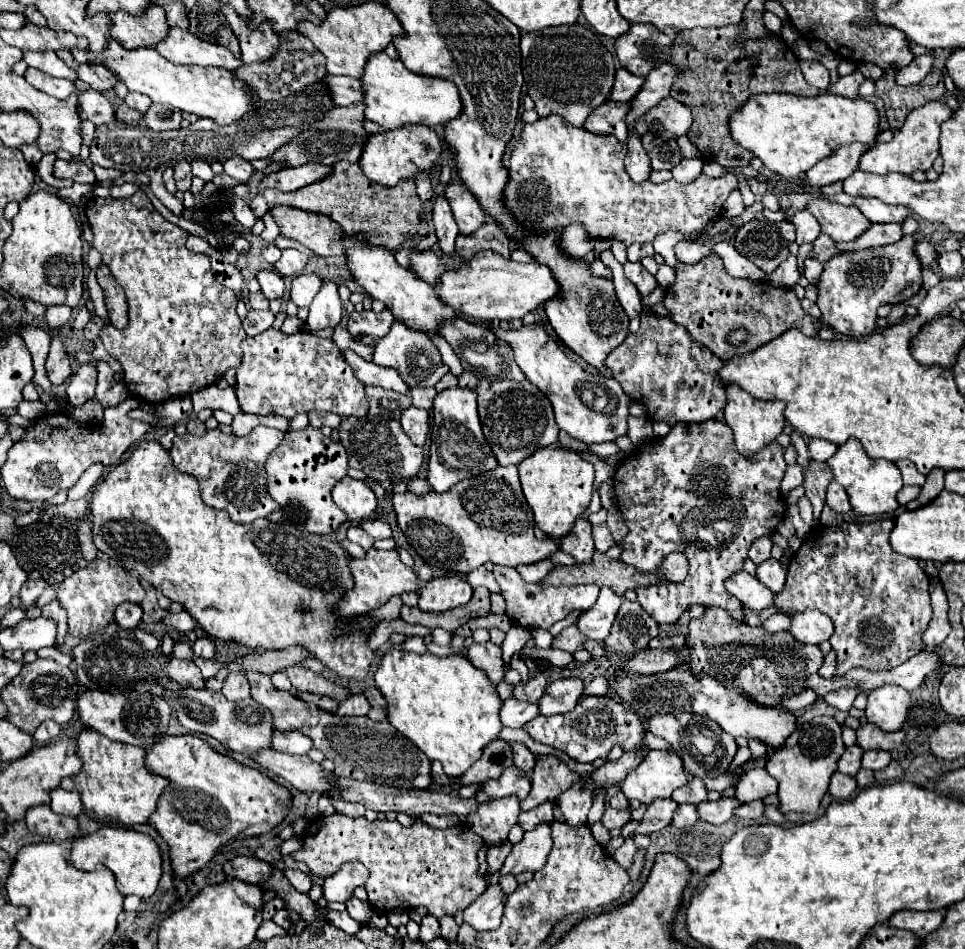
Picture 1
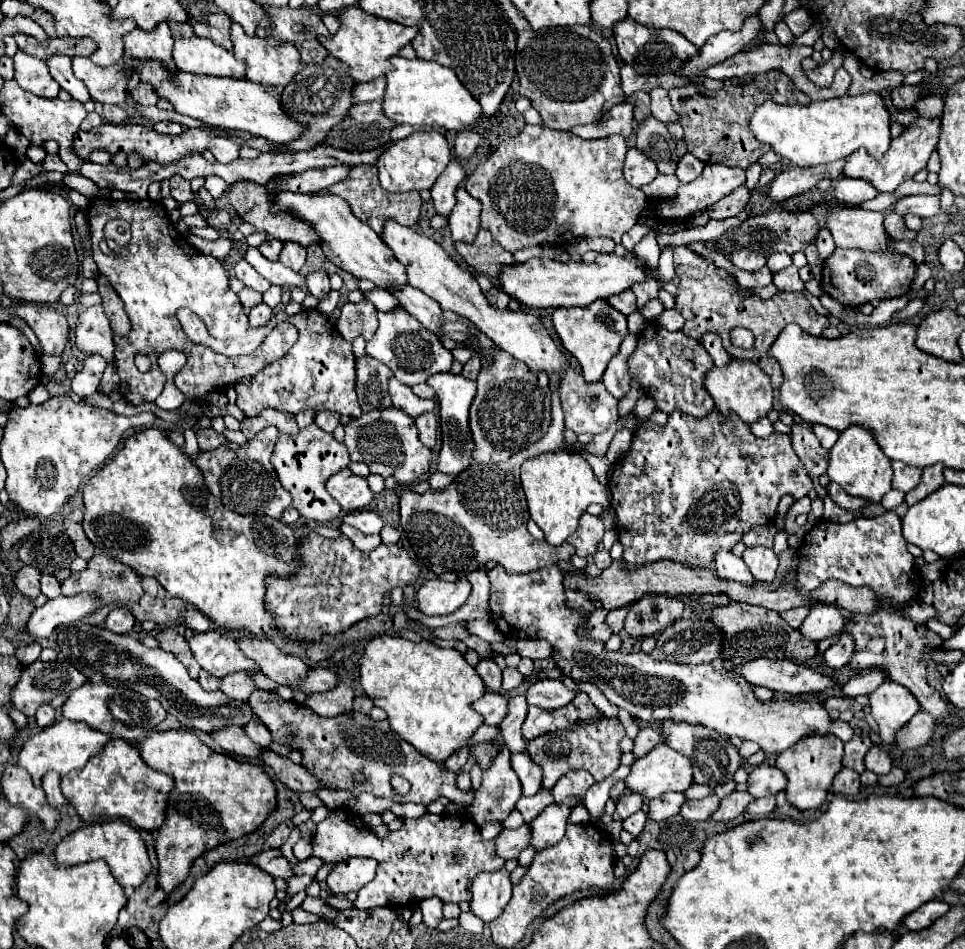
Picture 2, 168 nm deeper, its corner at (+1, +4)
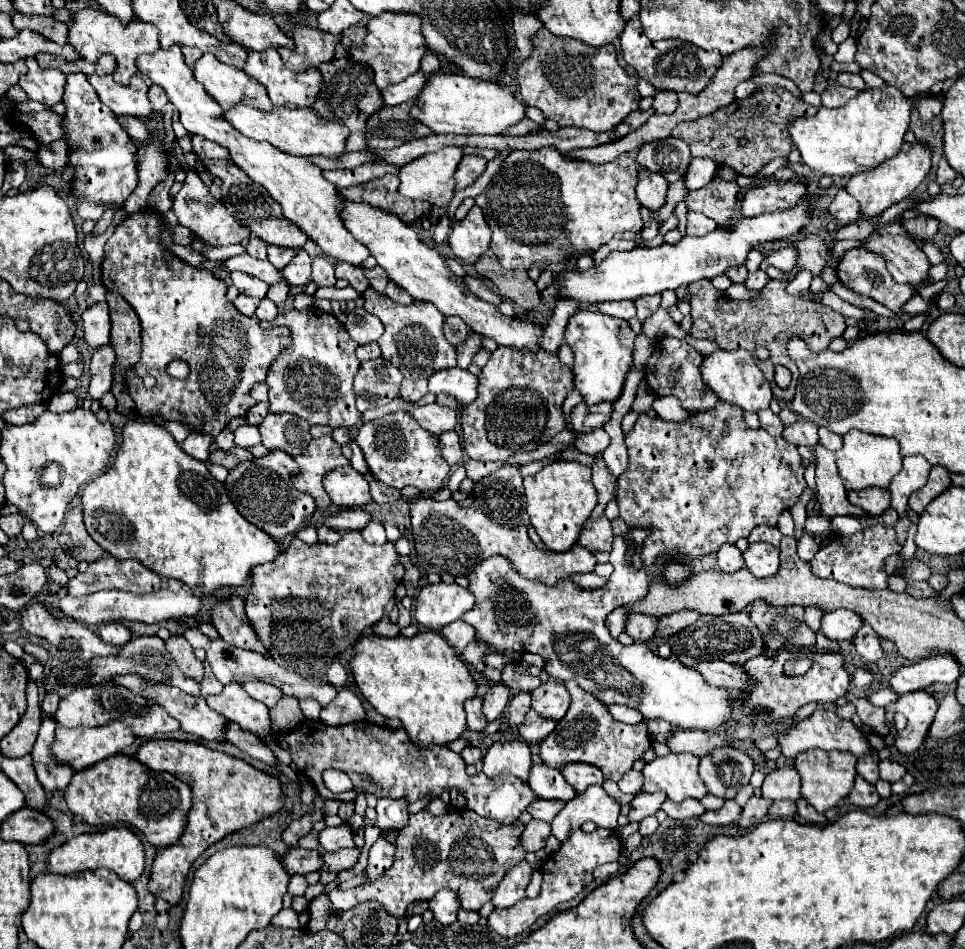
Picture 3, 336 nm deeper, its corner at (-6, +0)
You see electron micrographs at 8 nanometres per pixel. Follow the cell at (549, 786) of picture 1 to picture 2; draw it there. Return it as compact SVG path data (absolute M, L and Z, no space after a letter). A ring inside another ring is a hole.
M604 718L600 724L584 724L584 728L574 728L572 732L552 732L548 736L540 736L528 742L526 752L530 758L542 768L542 788L552 790L560 776L570 770L586 770L596 780L604 780L610 776L620 764L620 748L618 742L624 736L624 726L616 718Z

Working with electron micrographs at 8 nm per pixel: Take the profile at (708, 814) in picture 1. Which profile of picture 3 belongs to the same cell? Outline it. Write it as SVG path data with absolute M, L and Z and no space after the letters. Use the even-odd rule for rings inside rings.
M753 796L749 802L747 802L747 806L743 808L743 812L741 812L741 818L739 818L739 826L741 828L753 828L753 826L757 826L759 822L763 822L765 820L765 816L767 816L767 812L769 812L769 806L771 806L773 802L771 800L763 800L763 798L759 798L759 796Z

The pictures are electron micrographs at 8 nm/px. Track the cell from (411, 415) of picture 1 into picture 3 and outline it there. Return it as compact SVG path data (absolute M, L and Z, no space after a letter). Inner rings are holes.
M445 432L439 436L439 446L443 452L443 458L449 466L455 466L463 460L463 448L459 444L459 434L457 432Z

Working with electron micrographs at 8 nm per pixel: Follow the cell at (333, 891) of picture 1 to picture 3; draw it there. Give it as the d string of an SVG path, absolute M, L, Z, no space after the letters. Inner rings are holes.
M383 836L377 838L377 842L369 850L369 866L367 866L367 878L377 880L385 868L391 868L395 856L395 844L385 840Z

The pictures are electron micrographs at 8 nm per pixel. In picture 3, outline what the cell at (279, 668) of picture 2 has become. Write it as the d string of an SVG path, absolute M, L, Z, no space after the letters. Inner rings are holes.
M231 594L227 602L221 602L211 610L211 624L217 628L227 644L251 648L255 652L263 652L263 656L269 658L263 644L259 644L255 630L251 628L251 624L247 624L247 618L243 616L243 598L239 594Z

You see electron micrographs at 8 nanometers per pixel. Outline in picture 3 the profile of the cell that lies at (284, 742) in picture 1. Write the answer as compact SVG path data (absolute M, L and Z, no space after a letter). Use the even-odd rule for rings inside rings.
M235 682L227 684L219 696L209 696L207 704L227 720L235 720L243 730L263 738L271 732L269 708L257 700L251 700L251 696L247 696L247 692Z

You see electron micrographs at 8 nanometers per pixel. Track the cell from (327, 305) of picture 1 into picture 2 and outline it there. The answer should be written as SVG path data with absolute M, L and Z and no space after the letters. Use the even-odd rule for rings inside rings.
M310 272L306 278L308 278L308 292L312 296L316 296L318 300L328 298L332 288L330 288L330 280L326 272Z

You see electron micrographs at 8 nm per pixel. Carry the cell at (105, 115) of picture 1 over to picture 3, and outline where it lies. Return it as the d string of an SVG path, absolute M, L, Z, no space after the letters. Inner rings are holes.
M121 116L119 122L127 128L127 132L129 132L129 136L131 136L133 140L137 140L137 142L149 140L151 132L149 132L149 128L147 128L147 124L145 124L143 120L139 120L139 118L135 118L135 116Z

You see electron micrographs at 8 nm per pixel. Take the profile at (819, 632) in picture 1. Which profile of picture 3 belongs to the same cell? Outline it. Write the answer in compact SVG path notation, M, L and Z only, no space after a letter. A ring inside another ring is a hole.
M833 610L823 616L821 630L831 640L853 640L857 630L863 626L863 618L857 616L853 610Z

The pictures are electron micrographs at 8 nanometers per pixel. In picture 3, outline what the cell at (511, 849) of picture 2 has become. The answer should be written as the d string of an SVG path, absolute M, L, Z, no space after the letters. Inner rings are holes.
M531 820L521 836L521 842L525 846L527 852L537 852L541 848L545 848L547 836L551 834L551 824L543 822L543 820Z

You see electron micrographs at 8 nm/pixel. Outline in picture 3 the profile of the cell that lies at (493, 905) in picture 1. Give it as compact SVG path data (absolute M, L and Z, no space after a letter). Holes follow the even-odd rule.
M521 860L517 866L513 866L505 874L505 878L501 880L501 884L497 886L497 890L493 894L495 908L507 908L507 906L513 906L515 902L523 900L531 874L533 874L533 868L527 860Z

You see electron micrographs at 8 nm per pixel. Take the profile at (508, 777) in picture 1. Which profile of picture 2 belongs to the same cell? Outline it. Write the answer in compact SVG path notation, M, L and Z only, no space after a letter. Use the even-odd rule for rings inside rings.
M526 752L512 754L512 768L518 774L522 786L526 786L526 796L532 796L540 790L540 780L542 780L540 766L536 766Z

